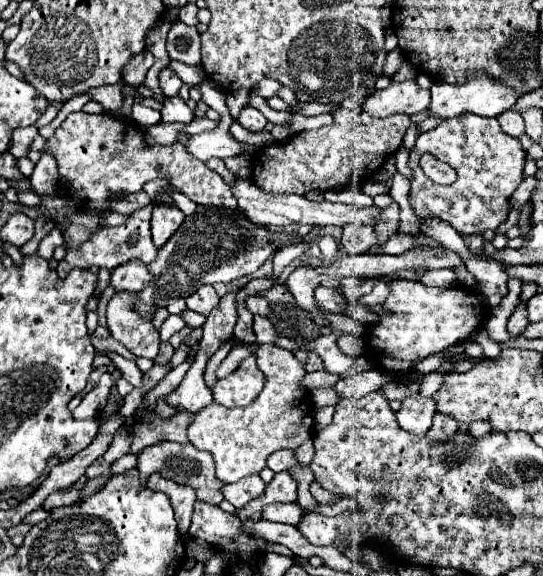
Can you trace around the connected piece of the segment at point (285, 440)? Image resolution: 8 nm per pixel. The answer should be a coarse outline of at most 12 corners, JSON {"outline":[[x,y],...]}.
{"outline":[[261,344],[255,404],[211,404],[189,440],[235,482],[313,434],[299,360]]}

